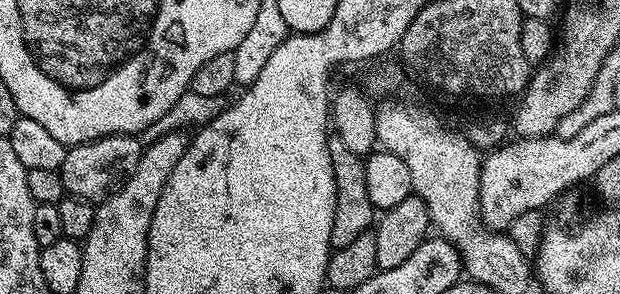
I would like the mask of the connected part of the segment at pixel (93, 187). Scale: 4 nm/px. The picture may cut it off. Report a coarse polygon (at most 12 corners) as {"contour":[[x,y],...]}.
{"contour":[[136,135],[72,145],[59,170],[66,193],[106,200],[139,166]]}

